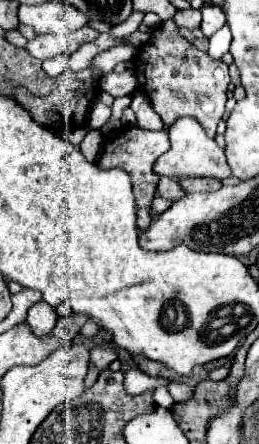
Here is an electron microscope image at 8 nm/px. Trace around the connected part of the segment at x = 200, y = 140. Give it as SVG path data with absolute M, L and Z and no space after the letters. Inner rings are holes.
M180 117L178 121L174 121L168 127L168 135L170 135L172 147L170 151L158 157L156 173L168 175L168 177L218 177L222 181L230 177L224 149L218 147L212 137L206 135L204 127L194 117Z

